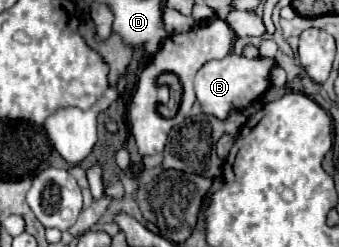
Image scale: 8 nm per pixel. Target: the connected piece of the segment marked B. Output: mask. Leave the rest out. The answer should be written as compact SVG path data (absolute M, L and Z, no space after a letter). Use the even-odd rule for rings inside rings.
M228 54L222 60L212 60L204 64L196 78L194 78L194 90L196 98L202 104L202 110L206 114L214 114L218 118L226 118L232 110L244 110L248 108L258 96L262 96L268 86L270 86L270 68L272 60L270 58L244 58L236 54Z

